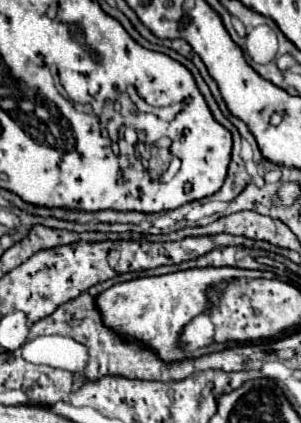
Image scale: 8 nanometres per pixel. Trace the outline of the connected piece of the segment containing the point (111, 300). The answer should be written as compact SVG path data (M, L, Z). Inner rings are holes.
M191 268L191 270L181 270L173 274L163 274L163 276L149 276L149 278L137 278L129 280L123 284L115 284L109 290L105 290L97 298L97 306L103 314L103 322L113 328L117 334L125 336L127 340L137 340L147 346L151 346L159 358L167 362L183 360L183 358L197 358L203 354L211 354L215 350L221 350L223 344L209 344L199 350L185 350L181 346L181 334L183 328L199 314L207 312L211 308L211 300L207 296L209 288L215 288L219 284L225 284L233 278L279 278L285 280L273 272L259 272L259 270L243 270L243 268Z

